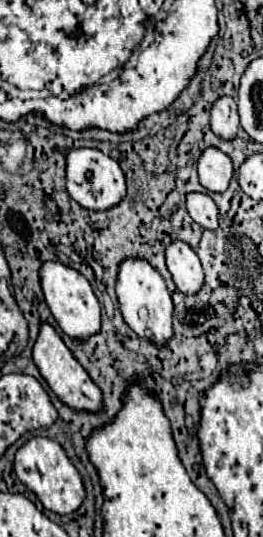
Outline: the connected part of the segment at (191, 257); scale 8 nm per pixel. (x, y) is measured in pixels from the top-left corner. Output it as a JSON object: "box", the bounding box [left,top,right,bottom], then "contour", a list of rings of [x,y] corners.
{"box":[165,242,205,296],"contour":[[[173,242],[167,248],[165,258],[167,258],[167,268],[173,276],[177,290],[183,292],[185,296],[199,294],[205,284],[205,274],[203,274],[203,266],[201,266],[197,254],[191,250],[191,246],[187,246],[183,242]]]}

